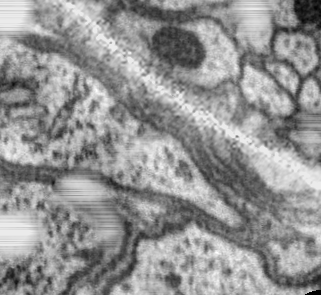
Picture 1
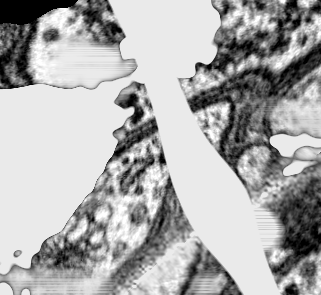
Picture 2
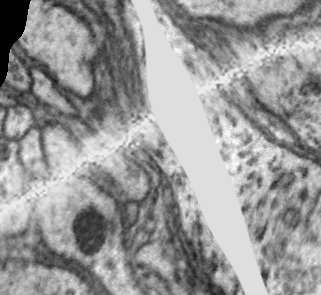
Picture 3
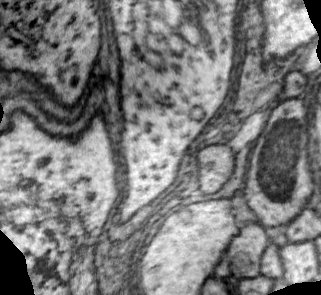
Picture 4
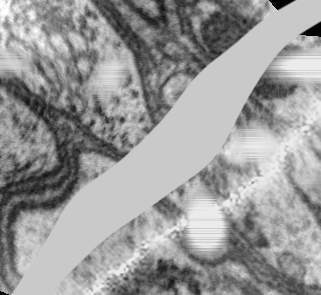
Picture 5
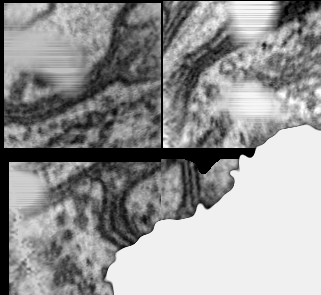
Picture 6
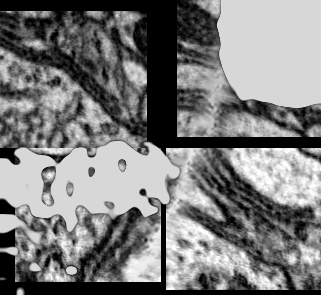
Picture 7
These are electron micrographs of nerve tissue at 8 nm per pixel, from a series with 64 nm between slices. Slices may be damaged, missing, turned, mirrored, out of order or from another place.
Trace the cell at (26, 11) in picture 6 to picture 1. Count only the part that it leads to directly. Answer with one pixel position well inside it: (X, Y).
(260, 90)

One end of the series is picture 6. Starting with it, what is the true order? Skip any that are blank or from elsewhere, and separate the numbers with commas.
6, 2, 5, 4, 7, 1, 3

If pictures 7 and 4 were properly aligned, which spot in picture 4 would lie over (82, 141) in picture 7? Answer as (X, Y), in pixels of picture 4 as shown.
(170, 90)

